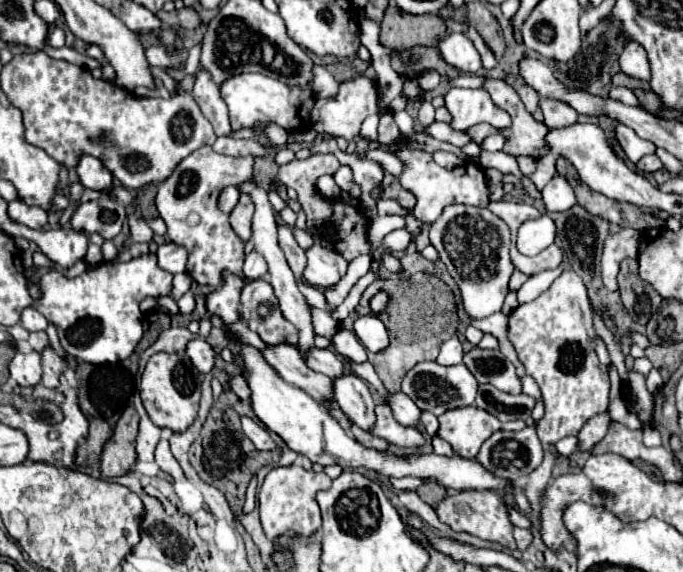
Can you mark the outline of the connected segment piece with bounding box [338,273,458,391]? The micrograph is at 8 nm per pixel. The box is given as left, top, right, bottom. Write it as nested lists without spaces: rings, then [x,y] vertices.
[[[416,273],[412,279],[408,281],[400,281],[400,279],[386,279],[386,281],[374,281],[364,293],[362,299],[358,303],[358,307],[354,309],[354,313],[344,319],[338,329],[352,329],[354,321],[362,315],[370,313],[370,297],[376,295],[380,289],[388,289],[392,301],[388,303],[388,309],[384,311],[384,325],[388,329],[390,335],[390,347],[380,351],[380,353],[370,353],[370,361],[378,373],[378,377],[382,379],[382,383],[386,385],[388,391],[400,391],[400,383],[404,379],[404,375],[420,361],[434,361],[438,357],[438,349],[440,345],[450,339],[452,335],[456,335],[456,325],[458,325],[458,315],[456,315],[456,303],[454,303],[454,295],[448,289],[448,285],[438,279],[436,275],[428,275],[428,273]]]

